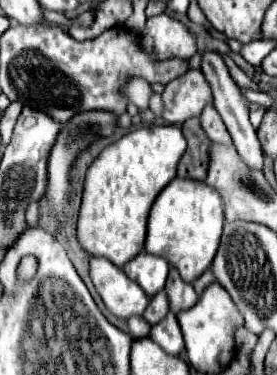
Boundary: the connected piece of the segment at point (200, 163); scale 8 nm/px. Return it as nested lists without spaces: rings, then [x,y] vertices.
[[[188,119],[182,125],[182,131],[188,141],[188,151],[180,159],[178,165],[178,177],[188,177],[196,181],[204,181],[210,165],[210,145],[212,141],[206,137],[200,119]]]

